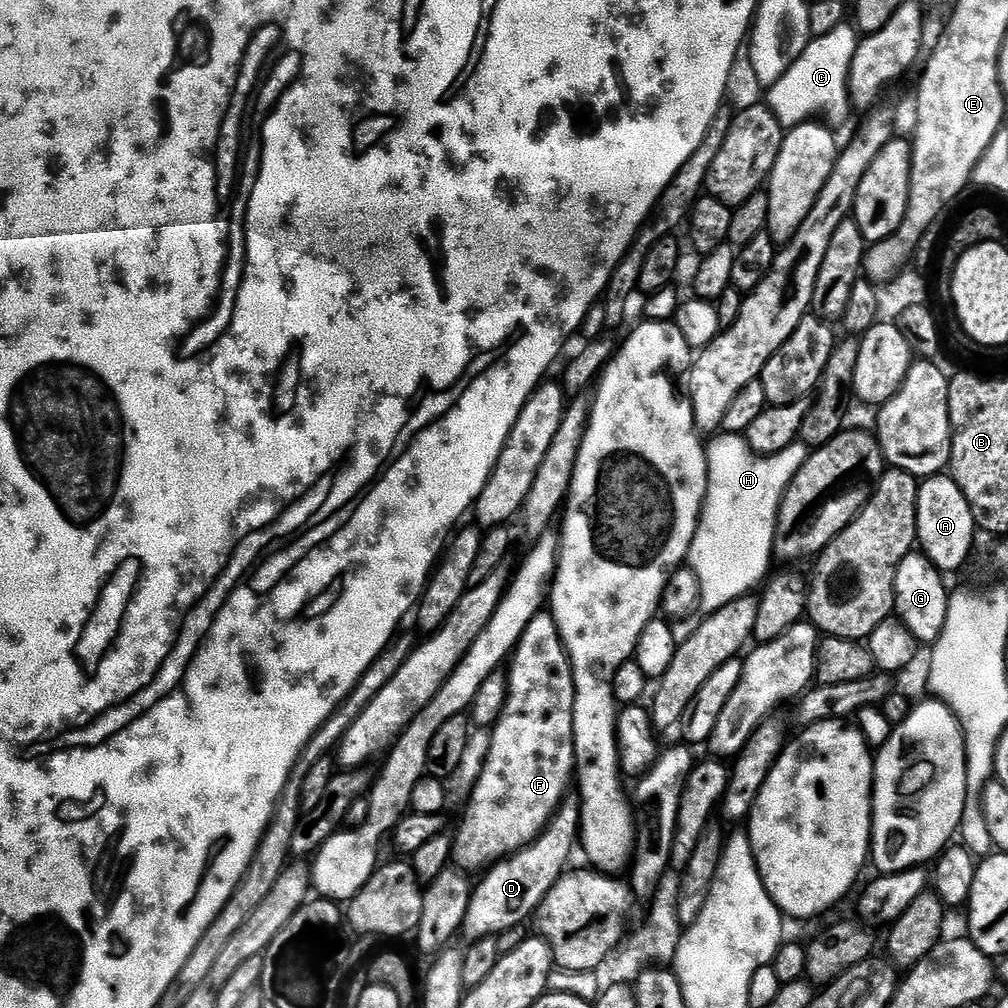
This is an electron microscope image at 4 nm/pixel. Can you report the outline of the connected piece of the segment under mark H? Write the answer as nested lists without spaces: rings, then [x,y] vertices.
[[[716,434],[707,441],[706,451],[708,489],[686,564],[697,575],[700,583],[699,611],[711,614],[730,602],[747,597],[751,588],[759,589],[769,575],[768,563],[772,560],[772,548],[776,544],[776,516],[780,513],[780,503],[790,482],[808,460],[810,449],[807,444],[793,442],[786,446],[786,450],[776,452],[773,456],[759,456],[743,435]]]

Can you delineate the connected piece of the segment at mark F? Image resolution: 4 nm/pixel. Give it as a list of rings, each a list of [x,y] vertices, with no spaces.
[[[544,610],[526,626],[511,657],[508,703],[491,729],[492,749],[484,760],[484,773],[472,788],[468,809],[460,820],[460,829],[454,832],[454,864],[457,869],[487,869],[513,852],[528,847],[552,823],[553,816],[565,803],[568,783],[573,783],[576,772],[574,746],[574,674],[568,651],[560,637],[554,618]]]

